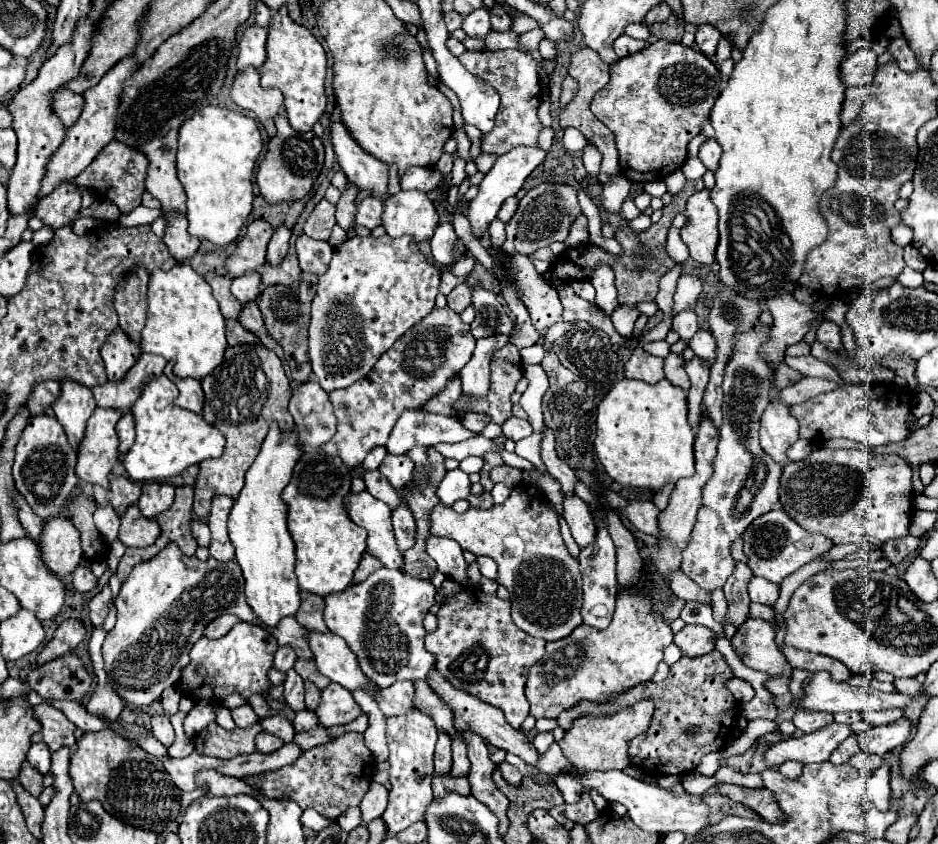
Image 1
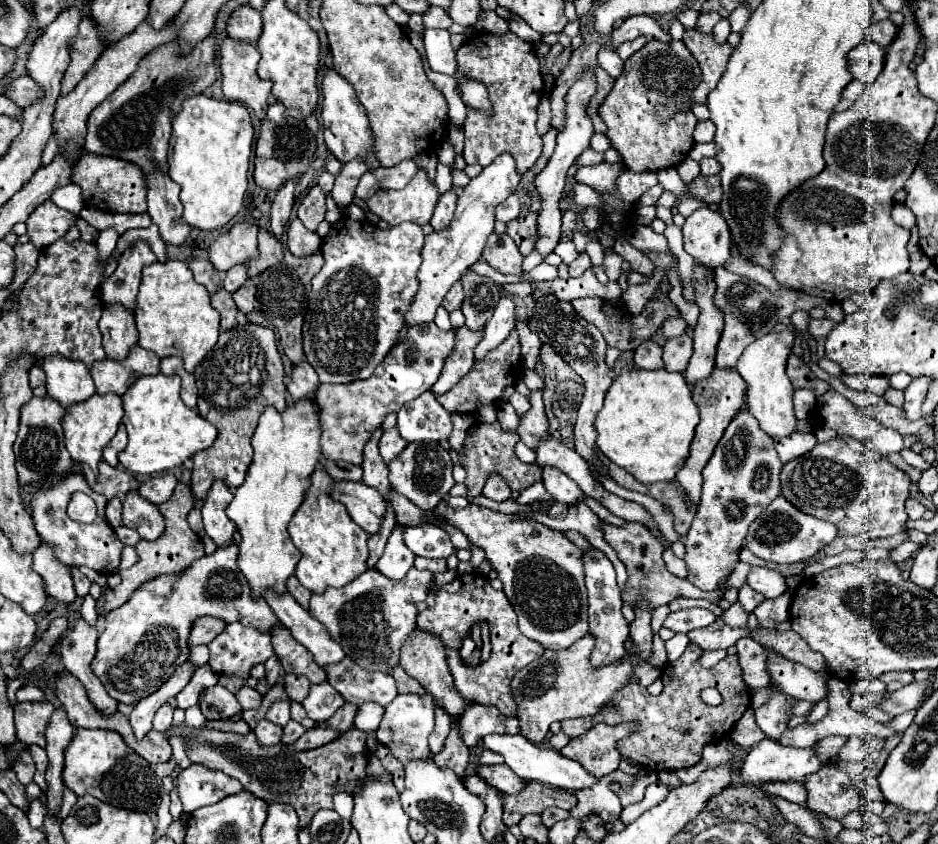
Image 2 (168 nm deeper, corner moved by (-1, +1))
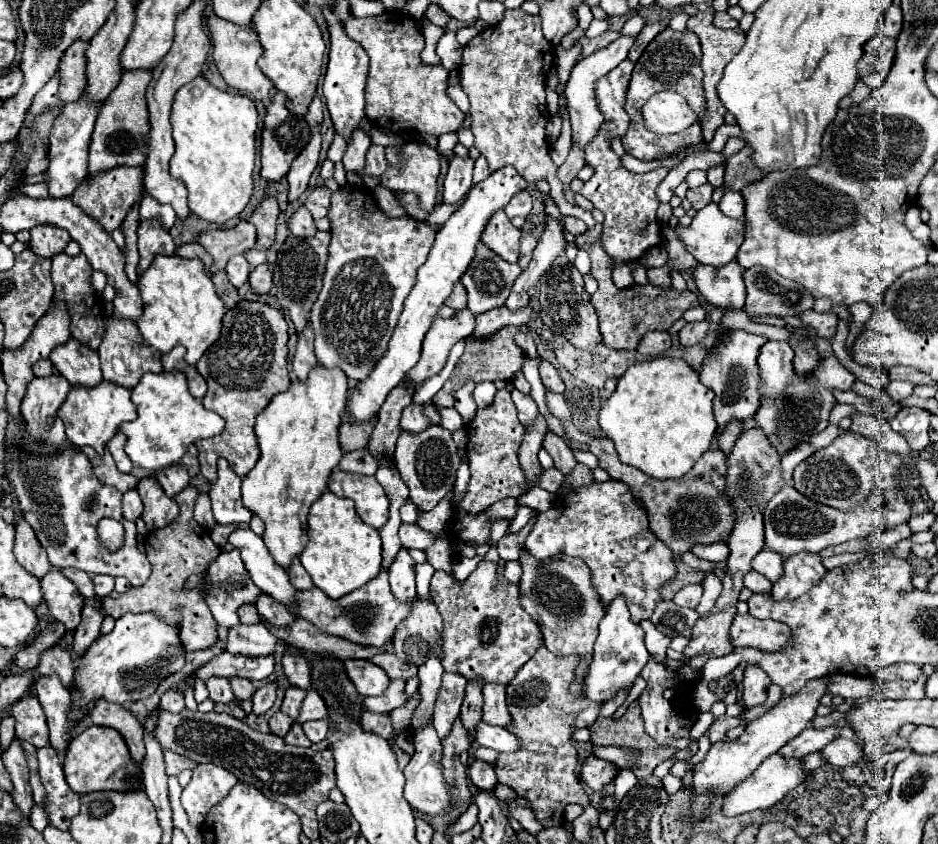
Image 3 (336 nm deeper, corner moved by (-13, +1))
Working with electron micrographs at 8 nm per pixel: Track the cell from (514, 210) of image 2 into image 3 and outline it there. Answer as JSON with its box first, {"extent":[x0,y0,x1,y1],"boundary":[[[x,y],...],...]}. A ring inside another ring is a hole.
{"extent":[504,190,532,218],"boundary":[[[526,190],[518,192],[518,194],[506,204],[506,208],[504,208],[504,212],[506,212],[508,218],[514,218],[514,216],[528,216],[530,210],[532,210],[532,196],[530,196]]]}

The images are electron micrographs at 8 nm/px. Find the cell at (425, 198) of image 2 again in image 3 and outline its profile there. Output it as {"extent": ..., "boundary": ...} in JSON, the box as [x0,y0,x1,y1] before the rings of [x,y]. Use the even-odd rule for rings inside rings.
{"extent":[382,142,440,212],"boundary":[[[406,142],[402,148],[396,146],[388,146],[386,148],[386,160],[388,160],[388,168],[382,176],[382,184],[390,190],[404,190],[404,192],[416,192],[420,196],[420,206],[426,212],[432,212],[434,204],[436,204],[436,180],[438,180],[438,172],[440,172],[440,158],[438,152],[422,142]]]}

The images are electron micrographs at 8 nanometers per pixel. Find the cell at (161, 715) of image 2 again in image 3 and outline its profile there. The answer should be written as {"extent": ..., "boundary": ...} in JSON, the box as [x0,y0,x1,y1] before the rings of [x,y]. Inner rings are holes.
{"extent":[160,688,184,712],"boundary":[[[168,688],[160,696],[160,708],[166,708],[168,712],[180,712],[184,708],[184,696],[178,688]]]}

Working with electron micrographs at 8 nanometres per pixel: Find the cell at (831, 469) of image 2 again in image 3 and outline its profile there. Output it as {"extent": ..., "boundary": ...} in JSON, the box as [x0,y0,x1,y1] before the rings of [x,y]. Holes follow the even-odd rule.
{"extent":[794,432,910,528],"boundary":[[[844,432],[830,446],[816,450],[810,458],[802,460],[796,466],[794,488],[812,500],[836,508],[854,508],[854,504],[864,502],[872,490],[882,488],[886,496],[884,520],[886,526],[894,528],[902,522],[908,522],[910,518],[910,504],[904,498],[904,494],[896,488],[900,466],[902,466],[902,456],[888,454],[876,440],[870,440],[856,432]]]}

